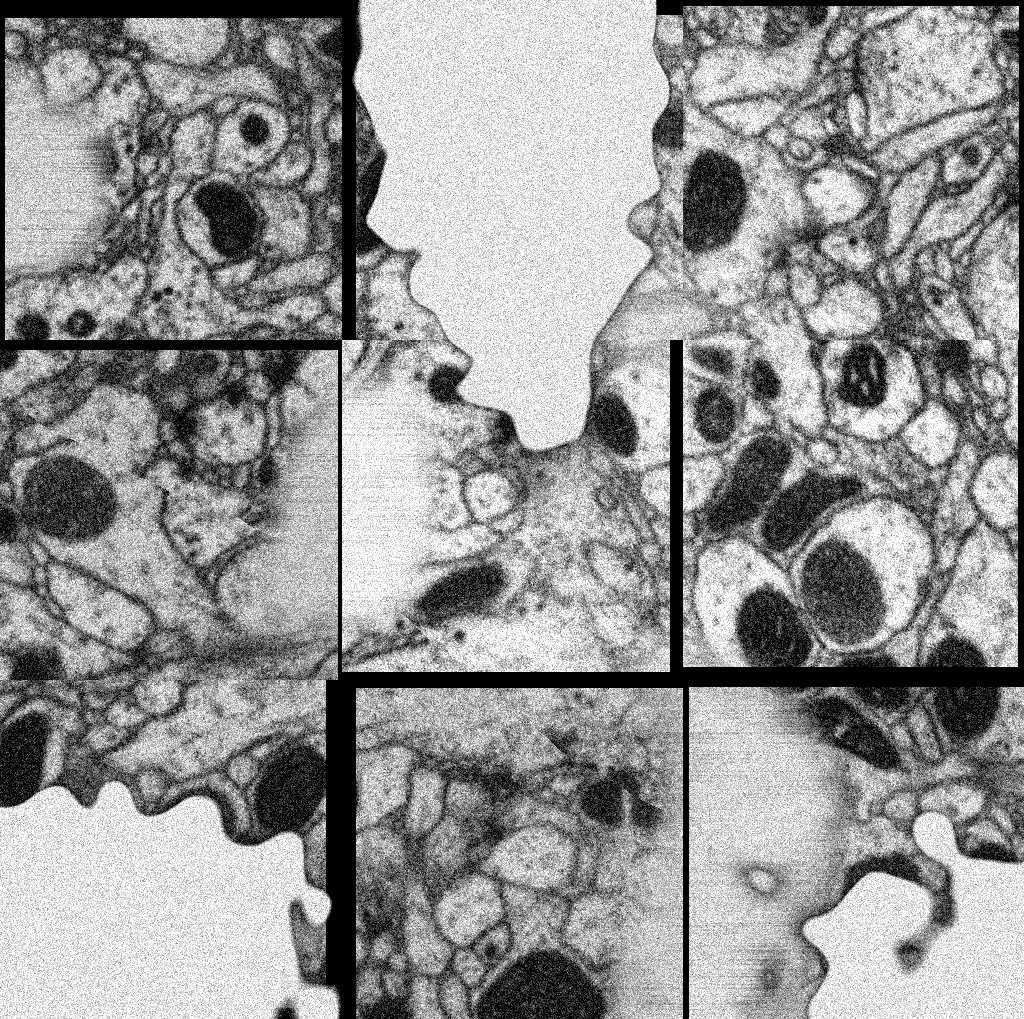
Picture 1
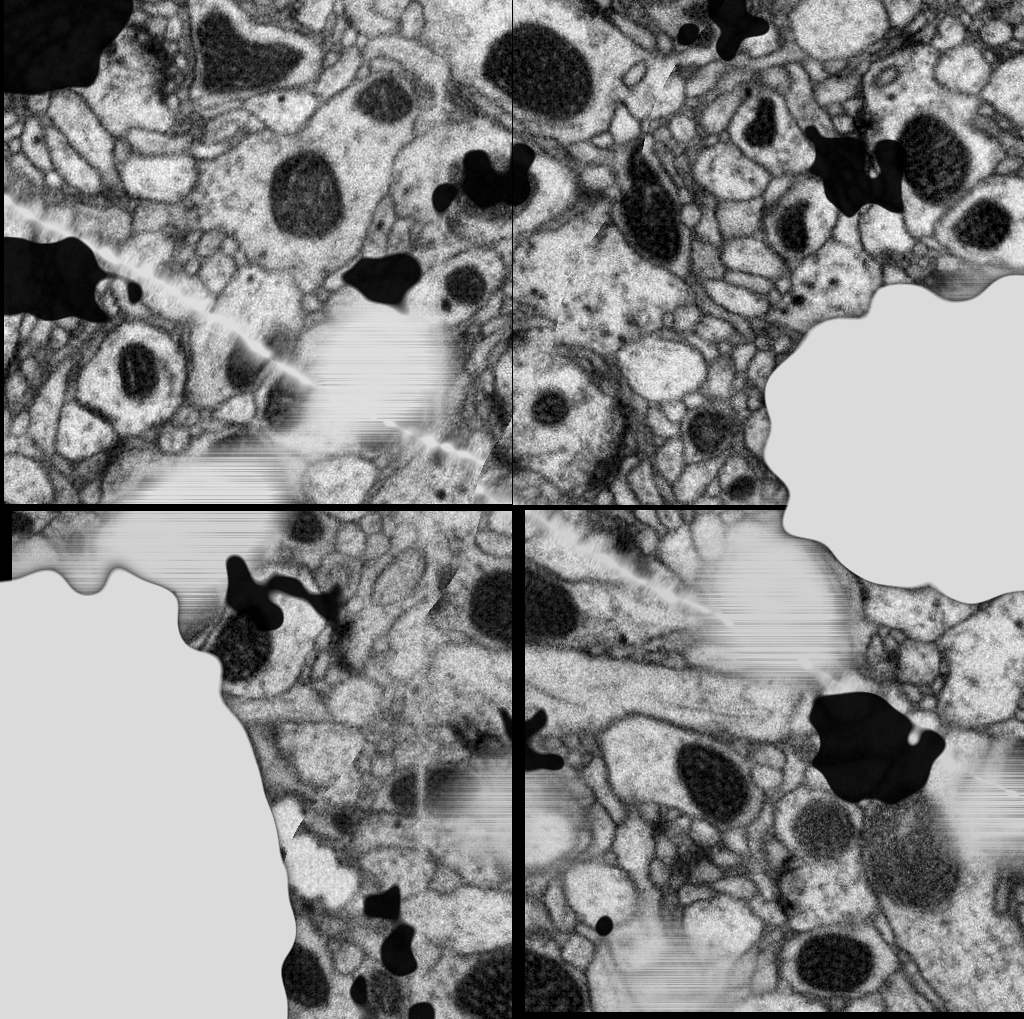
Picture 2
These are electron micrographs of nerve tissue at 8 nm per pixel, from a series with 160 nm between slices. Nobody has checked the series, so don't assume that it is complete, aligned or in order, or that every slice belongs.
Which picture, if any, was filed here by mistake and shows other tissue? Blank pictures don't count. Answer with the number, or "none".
none

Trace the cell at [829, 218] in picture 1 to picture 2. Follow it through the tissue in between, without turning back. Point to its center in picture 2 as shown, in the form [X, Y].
[167, 179]

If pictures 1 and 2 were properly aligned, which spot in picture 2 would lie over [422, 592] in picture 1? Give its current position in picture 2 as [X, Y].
[575, 607]

